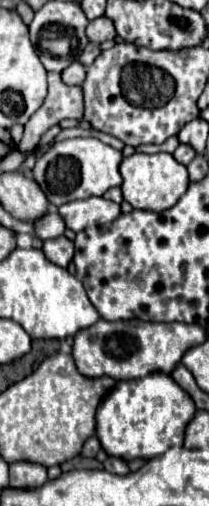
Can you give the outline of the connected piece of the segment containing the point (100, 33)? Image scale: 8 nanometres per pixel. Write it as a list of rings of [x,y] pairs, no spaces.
[[[105,16],[89,22],[87,26],[87,38],[95,44],[101,44],[101,42],[107,42],[107,40],[115,40],[117,38],[117,32],[113,28],[113,22]]]

